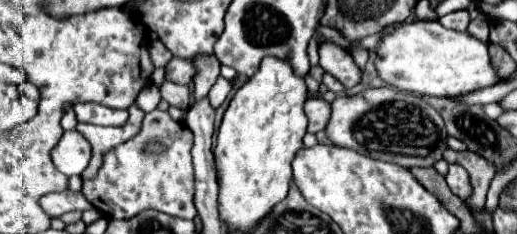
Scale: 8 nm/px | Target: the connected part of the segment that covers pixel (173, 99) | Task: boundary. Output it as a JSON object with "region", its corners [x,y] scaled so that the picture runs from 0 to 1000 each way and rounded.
{"region":[[[315,346],[308,363],[308,397],[311,397],[311,423],[323,432],[327,449],[338,449],[338,457],[350,457],[350,466],[366,466],[366,457],[354,457],[354,449],[369,449],[366,372],[350,372],[342,355]]]}

